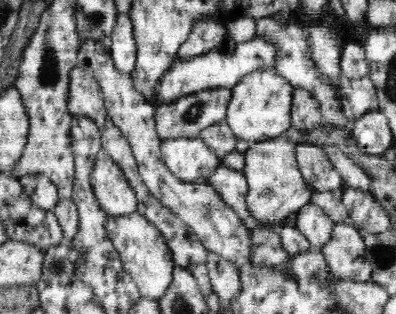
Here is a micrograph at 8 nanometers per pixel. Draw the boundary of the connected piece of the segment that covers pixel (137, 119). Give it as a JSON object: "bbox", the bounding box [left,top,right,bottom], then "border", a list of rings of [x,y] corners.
{"bbox":[77,39,249,262],"border":[[[87,39],[81,42],[77,60],[79,60],[78,67],[88,71],[98,82],[104,93],[104,106],[108,116],[128,139],[136,158],[138,171],[148,190],[164,207],[168,207],[183,223],[191,227],[208,250],[221,254],[229,260],[243,262],[249,253],[248,228],[240,222],[239,216],[230,207],[224,205],[208,183],[185,182],[167,168],[161,157],[162,139],[157,133],[155,123],[156,106],[135,89],[130,74],[116,70],[109,48],[105,47],[101,41]]]}

